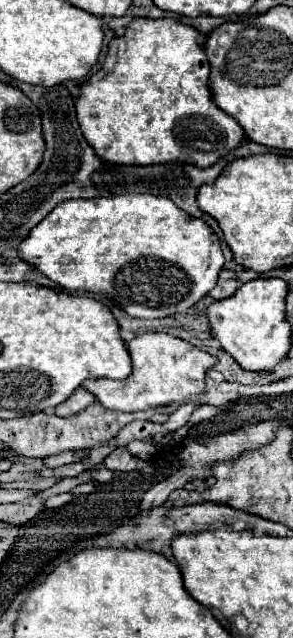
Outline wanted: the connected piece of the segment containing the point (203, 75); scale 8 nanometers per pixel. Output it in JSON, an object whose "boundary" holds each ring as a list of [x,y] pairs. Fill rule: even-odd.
{"boundary":[[[133,19],[125,33],[111,41],[103,69],[89,77],[75,101],[77,121],[85,139],[101,159],[119,165],[157,165],[171,161],[183,161],[199,169],[215,165],[243,143],[245,133],[231,115],[213,103],[209,69],[205,35],[197,29],[175,19]]]}

